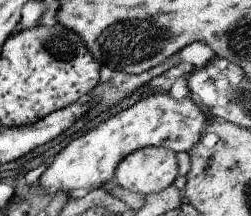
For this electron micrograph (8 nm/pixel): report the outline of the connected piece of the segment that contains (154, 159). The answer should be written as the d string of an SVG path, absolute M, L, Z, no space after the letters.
M141 148L139 152L125 156L125 160L115 170L113 182L117 186L125 188L125 192L129 192L129 194L135 194L135 196L143 194L147 198L147 196L159 194L165 188L169 188L177 176L179 176L177 154L171 148Z

